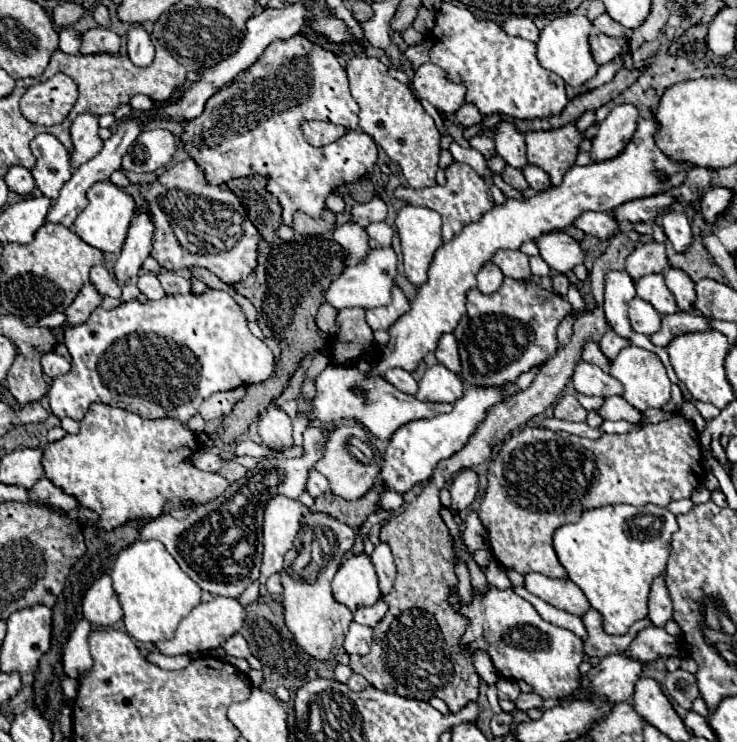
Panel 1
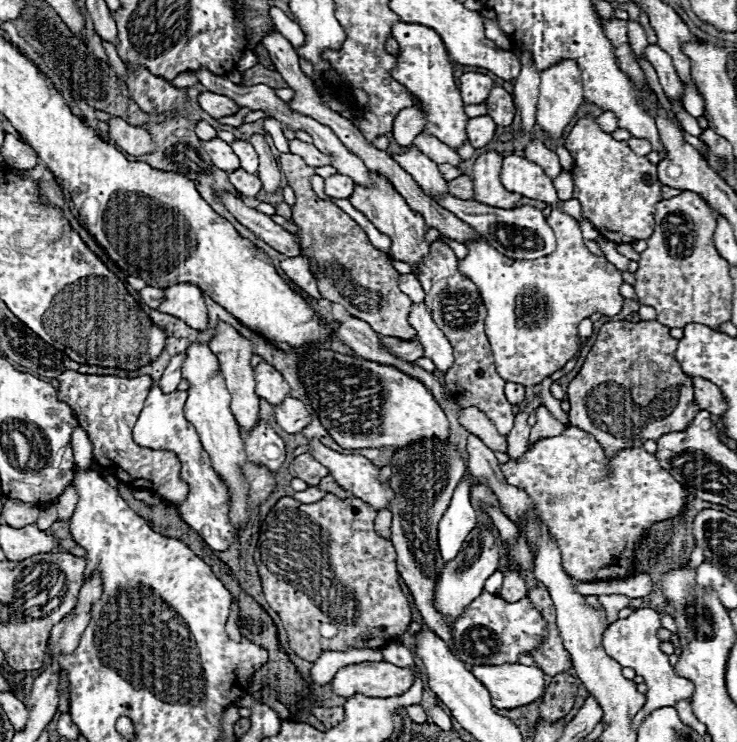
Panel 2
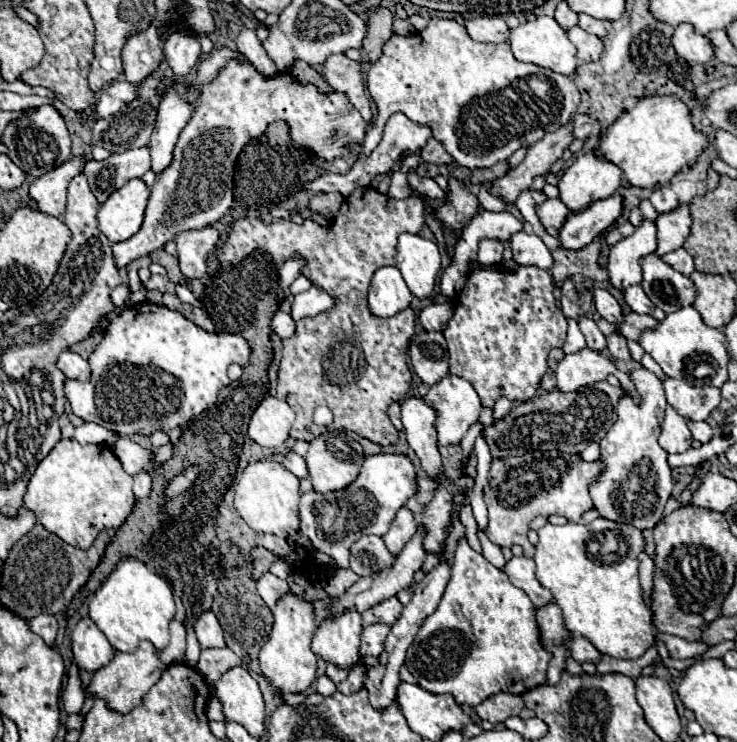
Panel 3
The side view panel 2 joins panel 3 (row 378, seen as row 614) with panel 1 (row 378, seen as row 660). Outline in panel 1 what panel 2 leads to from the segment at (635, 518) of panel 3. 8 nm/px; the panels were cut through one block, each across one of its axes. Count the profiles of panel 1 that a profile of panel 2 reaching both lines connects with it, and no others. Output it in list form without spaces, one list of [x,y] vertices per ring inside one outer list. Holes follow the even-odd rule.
[[[630,344],[630,346],[620,350],[618,358],[612,362],[610,374],[622,382],[624,400],[630,402],[640,412],[644,412],[648,408],[662,408],[670,400],[672,382],[670,382],[666,368],[664,368],[664,364],[662,364],[662,360],[658,358],[656,352],[650,352],[650,350],[644,350],[644,348]]]

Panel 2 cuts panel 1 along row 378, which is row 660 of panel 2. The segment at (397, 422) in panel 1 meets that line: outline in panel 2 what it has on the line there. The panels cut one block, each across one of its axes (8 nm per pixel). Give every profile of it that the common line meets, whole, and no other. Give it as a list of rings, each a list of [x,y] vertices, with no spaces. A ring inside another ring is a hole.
[[[348,648],[344,652],[340,650],[326,650],[320,654],[320,658],[312,664],[310,676],[312,682],[318,686],[324,686],[332,682],[334,674],[350,664],[360,662],[382,662],[382,648]]]

